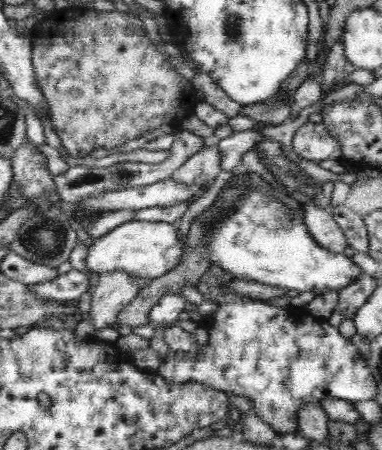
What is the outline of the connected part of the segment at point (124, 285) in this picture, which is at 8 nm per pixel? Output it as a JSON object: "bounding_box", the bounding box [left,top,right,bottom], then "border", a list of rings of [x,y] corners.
{"bounding_box":[86,269,139,330],"border":[[[122,269],[99,275],[97,288],[91,291],[91,308],[86,317],[96,330],[111,327],[116,322],[119,311],[123,310],[139,294],[134,274]]]}

